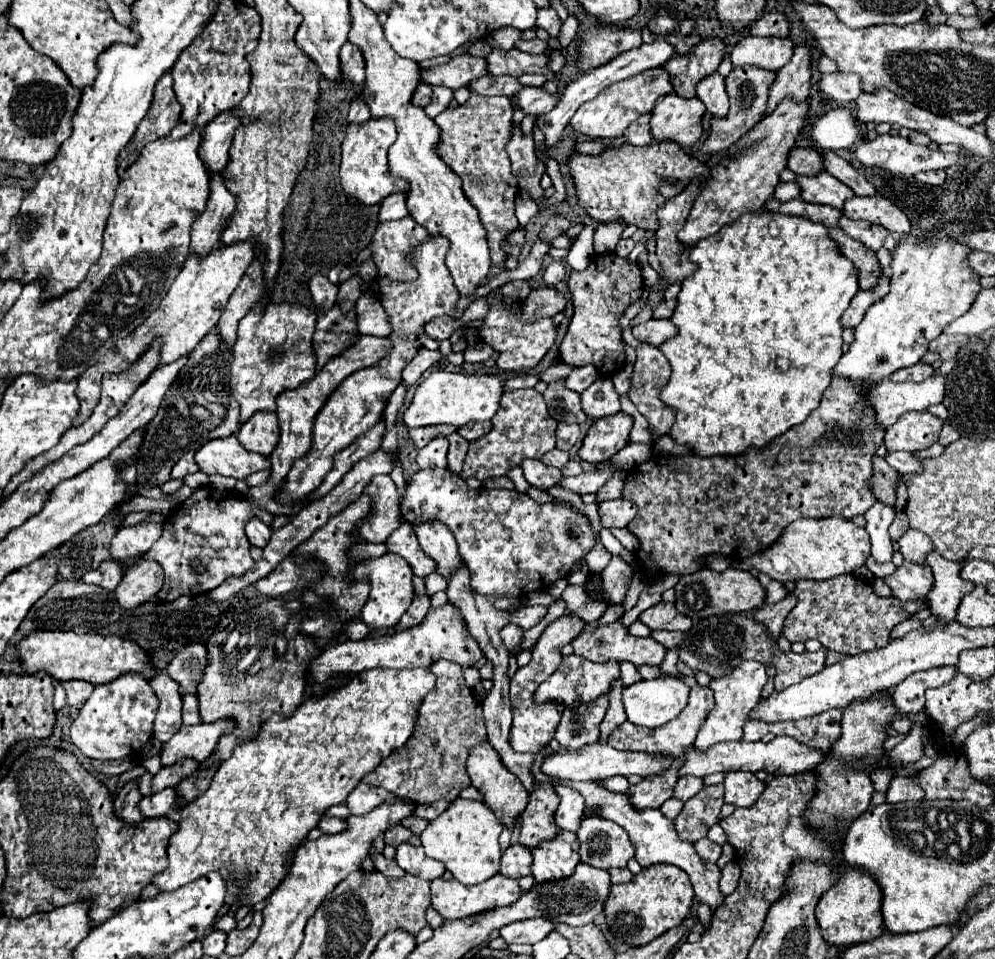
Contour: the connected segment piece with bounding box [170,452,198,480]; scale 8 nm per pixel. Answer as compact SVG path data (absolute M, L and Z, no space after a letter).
M190 452L190 454L184 454L184 456L174 464L170 476L182 480L186 474L194 474L194 472L198 472L198 466L194 466L194 452Z

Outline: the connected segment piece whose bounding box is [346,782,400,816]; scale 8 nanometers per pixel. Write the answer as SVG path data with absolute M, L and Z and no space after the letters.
M360 782L360 784L352 790L350 798L346 800L346 806L350 808L352 814L362 816L362 814L368 814L368 812L372 812L374 808L386 804L386 802L392 802L392 804L394 804L394 802L398 802L398 800L400 800L398 796L394 796L392 792L388 792L388 790L384 790L384 788L376 788L376 786L370 786L370 784Z

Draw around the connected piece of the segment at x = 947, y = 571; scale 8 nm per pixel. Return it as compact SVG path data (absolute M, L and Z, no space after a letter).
M930 552L926 562L934 574L934 590L928 594L930 612L942 626L946 626L956 618L956 608L974 584L962 582L960 564L942 558L938 552Z

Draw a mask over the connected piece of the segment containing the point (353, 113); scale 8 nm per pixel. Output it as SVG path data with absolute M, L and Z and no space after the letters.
M356 98L356 100L350 102L348 120L350 120L350 122L356 122L356 124L362 124L362 122L370 120L370 110L368 110L364 98Z

